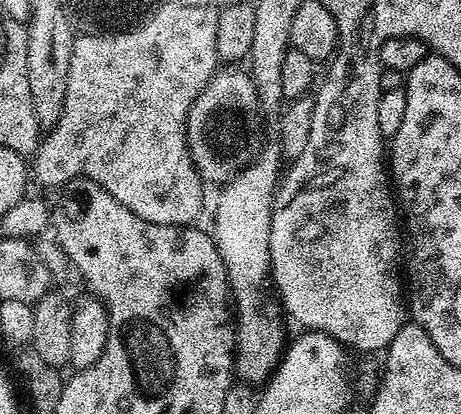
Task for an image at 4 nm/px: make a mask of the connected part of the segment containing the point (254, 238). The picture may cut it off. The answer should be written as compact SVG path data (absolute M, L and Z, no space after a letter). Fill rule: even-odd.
M268 144L253 158L249 166L239 174L234 174L229 182L219 187L220 195L216 198L216 230L214 237L216 247L224 261L224 271L228 274L228 288L234 303L234 325L236 328L236 353L234 355L234 374L244 382L267 383L273 370L280 365L280 359L286 349L284 326L268 311L264 303L264 282L269 281L272 265L270 264L270 220L272 219L272 202L276 198L278 179L281 177L280 147Z

